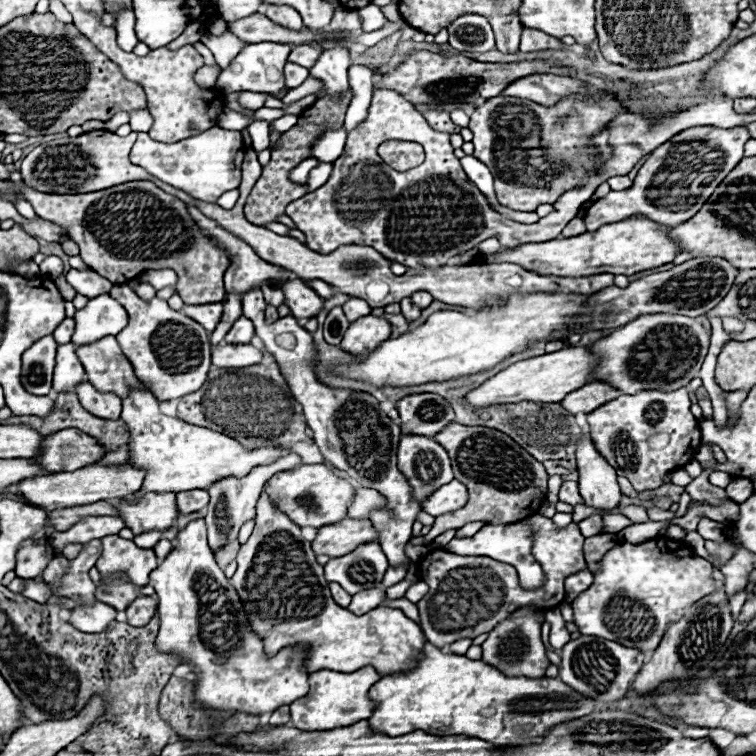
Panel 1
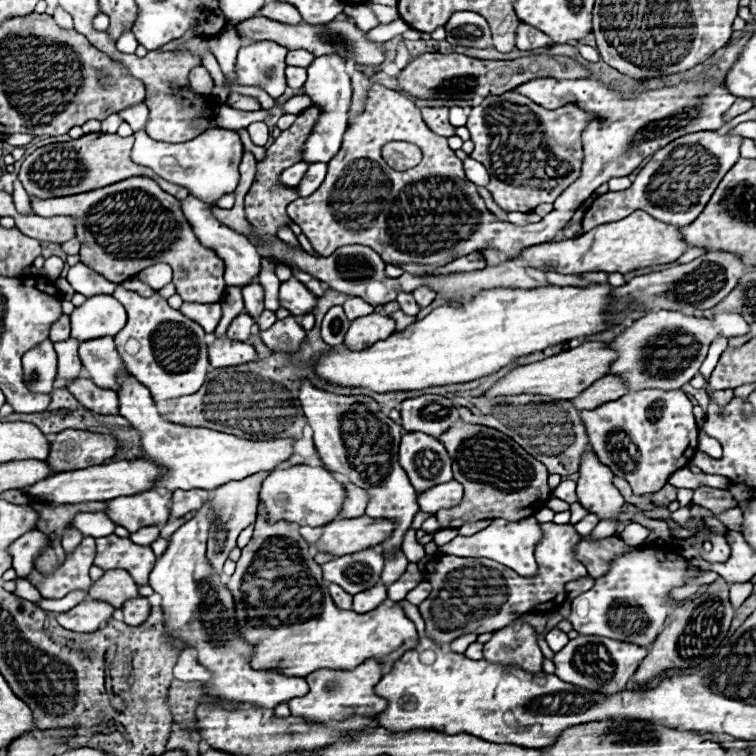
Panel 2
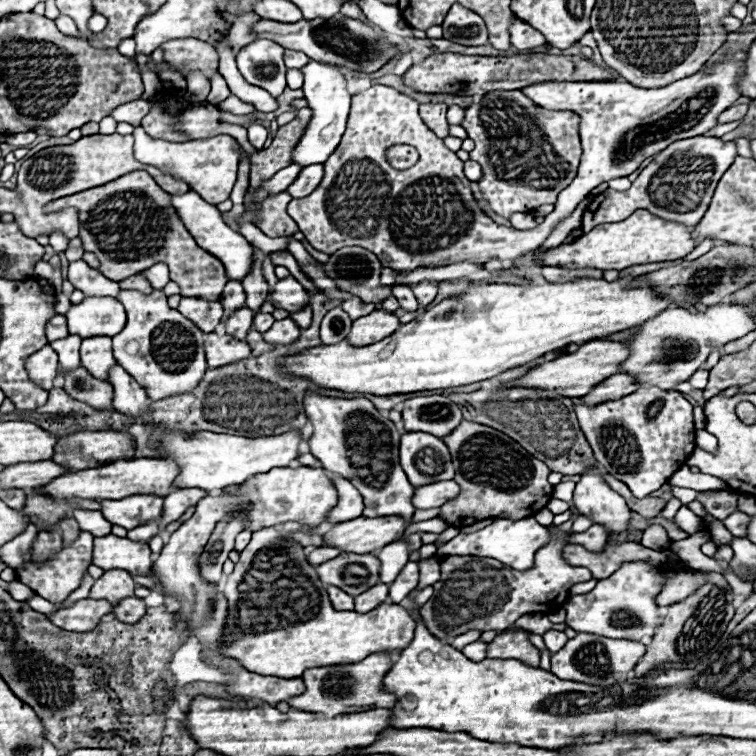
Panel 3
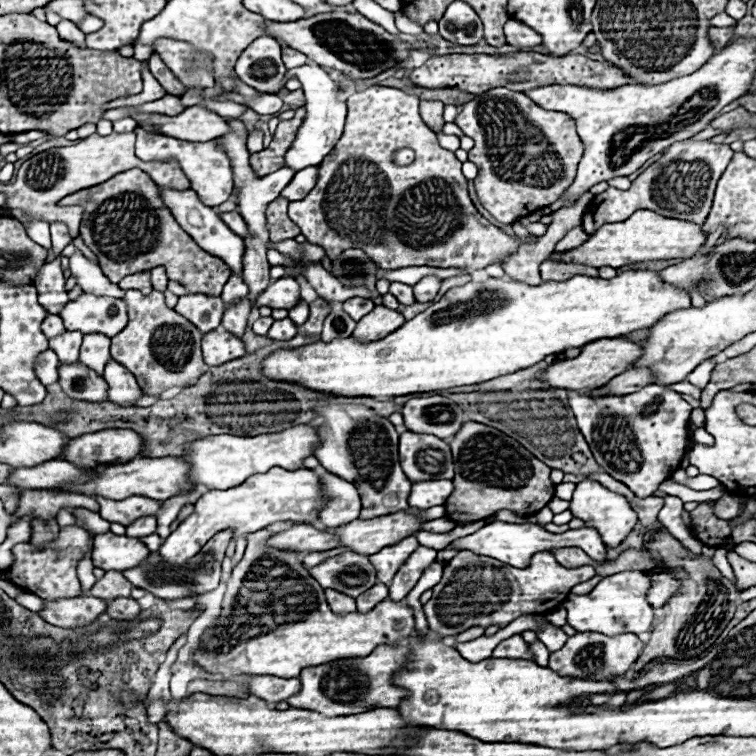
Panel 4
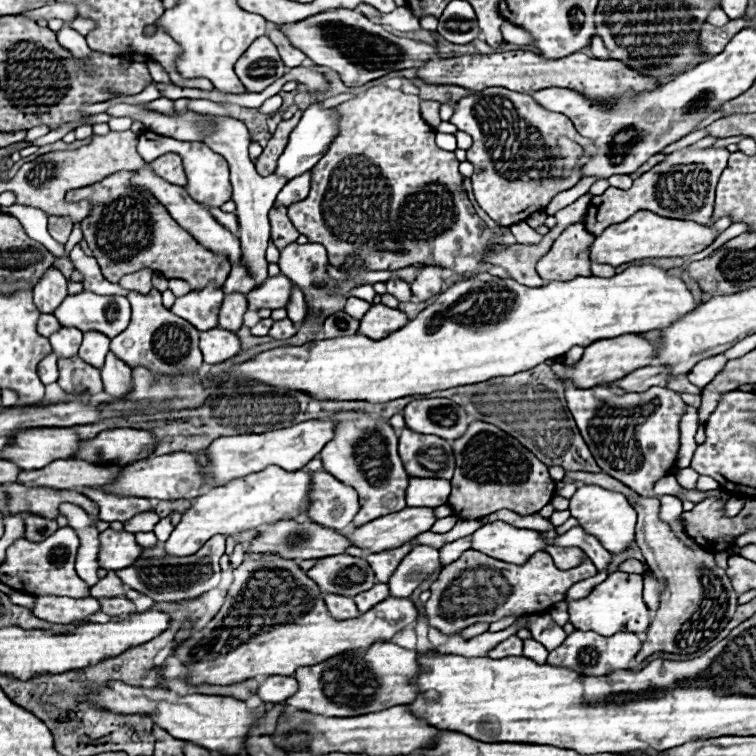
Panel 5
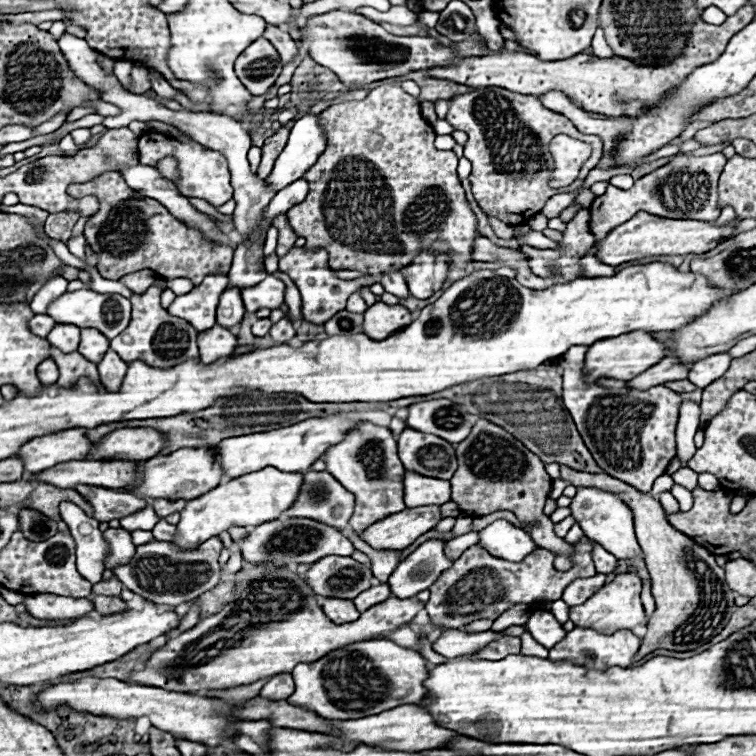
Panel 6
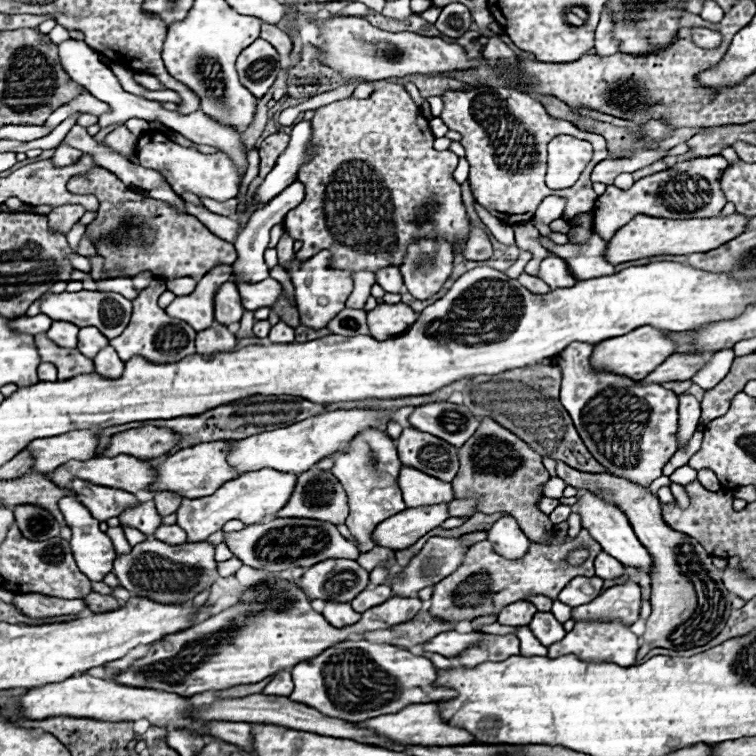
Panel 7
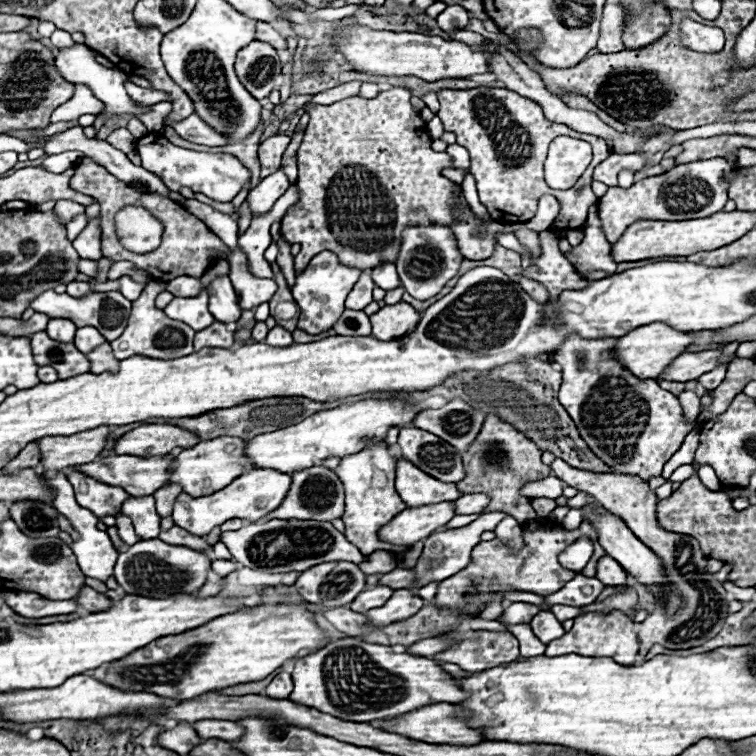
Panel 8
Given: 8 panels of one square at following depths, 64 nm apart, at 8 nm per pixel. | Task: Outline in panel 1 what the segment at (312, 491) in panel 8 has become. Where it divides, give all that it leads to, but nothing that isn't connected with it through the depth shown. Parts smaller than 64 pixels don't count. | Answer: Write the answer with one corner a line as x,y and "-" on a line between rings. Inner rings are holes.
356,488
354,500
350,504
348,510
348,518
368,518
370,510
378,508
384,504
384,496
380,496
376,490
372,488

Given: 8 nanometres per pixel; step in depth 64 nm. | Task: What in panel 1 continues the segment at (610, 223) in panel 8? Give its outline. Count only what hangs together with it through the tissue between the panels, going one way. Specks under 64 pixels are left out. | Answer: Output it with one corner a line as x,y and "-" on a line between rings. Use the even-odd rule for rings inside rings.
698,126
676,134
672,140
668,140
650,154
628,190
612,190
588,208
584,216
586,230
598,230
602,224
626,220
634,214
648,216
650,220
666,226
690,220
690,216
694,216
702,208
702,204
710,198
710,194
726,178
726,174
744,158
746,140
748,132
740,126
728,130
-
678,144
690,144
692,148
684,154
676,154

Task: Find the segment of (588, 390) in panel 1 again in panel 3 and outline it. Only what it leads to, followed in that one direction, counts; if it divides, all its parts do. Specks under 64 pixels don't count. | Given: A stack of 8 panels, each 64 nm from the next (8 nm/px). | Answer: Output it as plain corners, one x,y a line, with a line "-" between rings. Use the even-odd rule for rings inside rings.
618,372
618,374
610,376
608,380
604,380
602,384
594,386
586,396
582,396
582,400
586,404
600,404
602,400
616,400
634,390
636,390
634,376
630,376
626,372

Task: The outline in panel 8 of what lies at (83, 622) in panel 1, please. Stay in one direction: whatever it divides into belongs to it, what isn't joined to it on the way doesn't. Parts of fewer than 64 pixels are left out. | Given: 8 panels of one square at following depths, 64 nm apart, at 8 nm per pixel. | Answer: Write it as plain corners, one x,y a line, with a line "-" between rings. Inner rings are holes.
4,592
6,604
24,618
44,618
76,612
74,600
46,600
34,592

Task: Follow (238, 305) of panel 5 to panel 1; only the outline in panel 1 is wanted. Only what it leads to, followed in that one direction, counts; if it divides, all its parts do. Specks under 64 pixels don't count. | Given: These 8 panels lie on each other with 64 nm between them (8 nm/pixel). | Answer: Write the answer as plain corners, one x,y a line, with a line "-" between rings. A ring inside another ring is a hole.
240,316
234,322
234,326
230,328
230,332
226,334
224,342
226,344
248,344
252,336
254,336
254,324
252,324
252,320
248,320
246,316

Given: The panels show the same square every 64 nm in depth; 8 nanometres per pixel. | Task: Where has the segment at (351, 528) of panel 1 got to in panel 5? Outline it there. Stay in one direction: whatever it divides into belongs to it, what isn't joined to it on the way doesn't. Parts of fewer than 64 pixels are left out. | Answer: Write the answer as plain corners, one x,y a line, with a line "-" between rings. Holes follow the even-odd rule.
404,508
354,528
348,540
354,546
368,548
372,552
392,550
414,540
418,534
428,532
434,522
434,508

